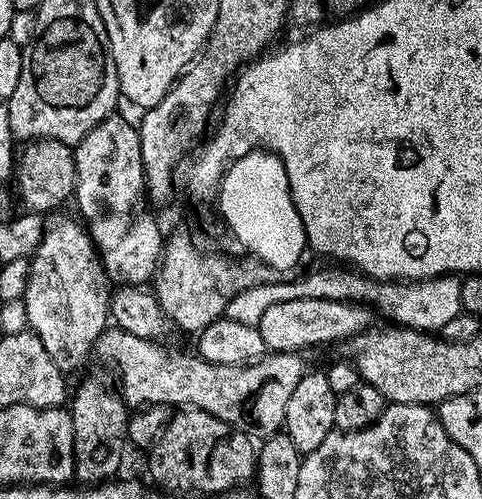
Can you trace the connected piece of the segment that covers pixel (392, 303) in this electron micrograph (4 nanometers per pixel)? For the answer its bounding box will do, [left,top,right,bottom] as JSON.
[226,267,463,333]

